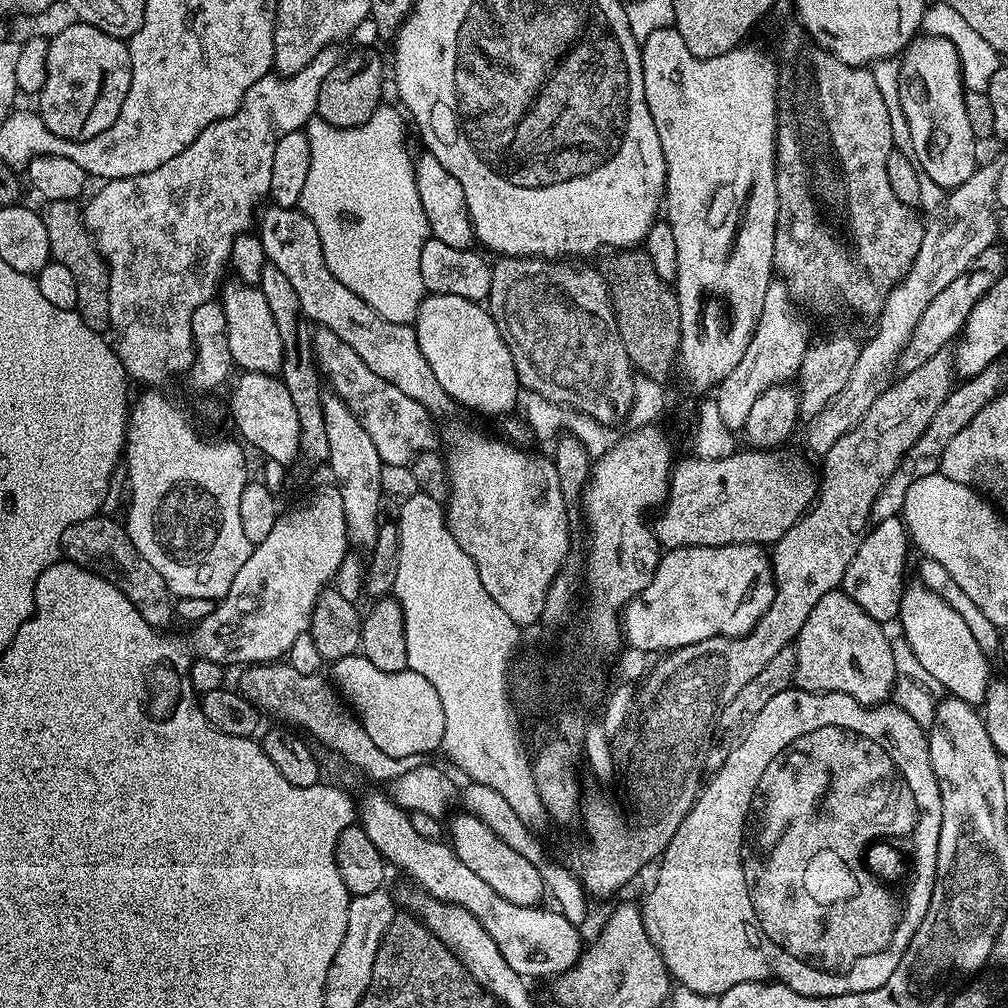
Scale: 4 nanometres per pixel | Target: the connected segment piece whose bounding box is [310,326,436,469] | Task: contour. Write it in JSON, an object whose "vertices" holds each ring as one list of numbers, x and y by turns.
{"vertices":[[323,326,317,327,311,333,312,354,316,357,316,367,320,369,327,387,335,392,346,406,362,422,366,434,370,434,374,446,378,450,378,458,389,469,411,465,412,461,421,454,433,451,436,444,436,424,433,413,429,412,422,402,414,402,410,394,402,394,398,386,386,382,386,378,378,378,334,330]]}

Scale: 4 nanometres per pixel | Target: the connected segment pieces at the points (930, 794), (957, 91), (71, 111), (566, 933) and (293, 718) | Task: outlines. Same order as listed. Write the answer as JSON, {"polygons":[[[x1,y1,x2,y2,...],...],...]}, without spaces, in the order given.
{"polygons":[[[793,686,782,694,774,694,774,698,762,706,724,765,711,773,712,781,703,785,686,818,682,818,682,826,678,826,674,838,670,838,670,846,666,846,658,861,656,881,648,897,642,900,646,934,668,967,669,977,679,987,719,998,730,986,758,980,785,984,803,996,824,996,824,976,820,976,818,970,806,966,806,962,798,962,798,958,758,934,742,859,746,825,762,770,770,766,779,752,785,752,790,742,822,726,838,726,878,742,878,746,890,754,906,786,910,786,914,802,920,803,920,828,916,828,916,888,912,888,912,900,908,900,908,904,926,914,934,890,938,834,942,830,942,798,930,762,926,732,895,702,869,706,846,694,804,692]],[[921,35,899,57,898,75,898,91,902,111,910,122,915,163,939,188,951,190,962,186,978,167,978,141,966,118,966,89,961,80,958,50,945,36]],[[71,23,48,41,45,84,38,95,38,101,40,101,38,115,46,126,46,130,50,130,50,134,63,140,81,141,102,134,118,118,126,102,126,94,130,90,132,67,128,45,125,41,120,40,117,36,110,36,100,28,94,28,89,24]],[[387,791,368,792,361,800,358,800,358,824,366,830,366,838,370,838,374,846,378,846,385,861,391,867,393,864,394,867,401,868,412,879,411,883,421,892,427,892,428,895,442,902,462,906,468,910,482,924,486,934,490,934,490,938,494,940,494,946,498,946,498,954,502,954,502,958,506,960,506,966,510,966,510,970,514,970,519,976,555,978,578,963,582,943,580,944,581,929,577,925,571,924,559,910,551,908,551,912,550,909,544,908,545,906,531,908,530,906,514,906,514,902,506,902,506,898,496,893,487,882,482,882,482,878,478,878,478,874,474,874,474,870,470,870,470,866,466,866,466,862,462,862,462,858,458,858,458,854,443,839,422,838,422,834,414,830,411,815,396,805]],[[287,662,256,664,241,674,238,691,256,705,261,713,273,712,281,716,285,725,307,734,313,741,316,739,322,747,329,748,334,755,341,756,346,763,353,764,372,780,391,782,421,764,420,756,391,757,381,747,377,747,363,728,361,718,345,703,340,692,322,677,320,674,298,674,298,670,291,668]]]}

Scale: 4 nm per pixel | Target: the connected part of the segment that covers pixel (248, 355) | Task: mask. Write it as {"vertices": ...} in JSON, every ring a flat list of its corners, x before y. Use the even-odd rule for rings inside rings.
{"vertices":[[227,284,222,288,222,303,226,310,226,334,230,338,233,365,245,372,279,373,284,361,282,334,278,334,278,324,274,322,274,314,270,314,266,294,251,284]]}

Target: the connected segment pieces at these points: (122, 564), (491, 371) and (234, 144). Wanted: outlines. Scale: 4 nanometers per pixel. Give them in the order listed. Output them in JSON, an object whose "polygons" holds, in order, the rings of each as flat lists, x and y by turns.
{"polygons":[[[97,514,70,526,64,535,63,555,85,568,101,574,111,574,119,581,122,594,126,594,126,598,134,602,138,614,142,614,142,618,146,618,152,628,167,629,167,624,174,620,174,597,169,592,162,574,158,574,158,570,154,570,150,562,141,558,134,542,128,537,127,527,118,521,119,519,111,516]],[[458,294,425,295,414,321,416,341,430,366,434,370,434,378,438,378,438,386,448,395,449,401,465,404,468,408,477,408,490,416,500,416,511,408,517,407,522,396,520,380,514,370,514,360,510,358,510,350,483,303,466,298,458,298]],[[332,46,323,48,314,62,293,76,269,74,258,78,258,82,246,90,238,110,206,126,182,154,170,158,170,162,158,166,158,170,101,183,92,201,83,205,84,225,108,264,110,328,117,336,114,347,133,381,141,380,144,386,160,386,163,380,179,372,187,373,195,364,194,310,217,295,225,279,224,268,229,267,234,238,253,227,254,217,265,203,263,200,270,190,270,170,274,170,274,146,278,146,286,134,301,131,316,116,318,90,326,74,342,59,336,50]]]}

